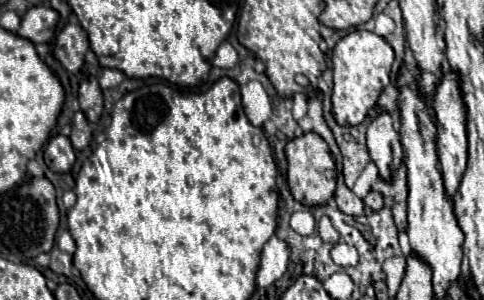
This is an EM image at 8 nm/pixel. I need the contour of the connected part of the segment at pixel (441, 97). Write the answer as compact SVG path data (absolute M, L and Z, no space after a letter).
M443 73L441 83L437 85L433 97L433 111L435 111L435 125L437 125L437 155L441 163L441 175L445 185L445 195L451 199L461 183L465 165L467 165L467 135L465 135L465 111L461 111L461 95L457 95L457 83L453 83L453 75Z

